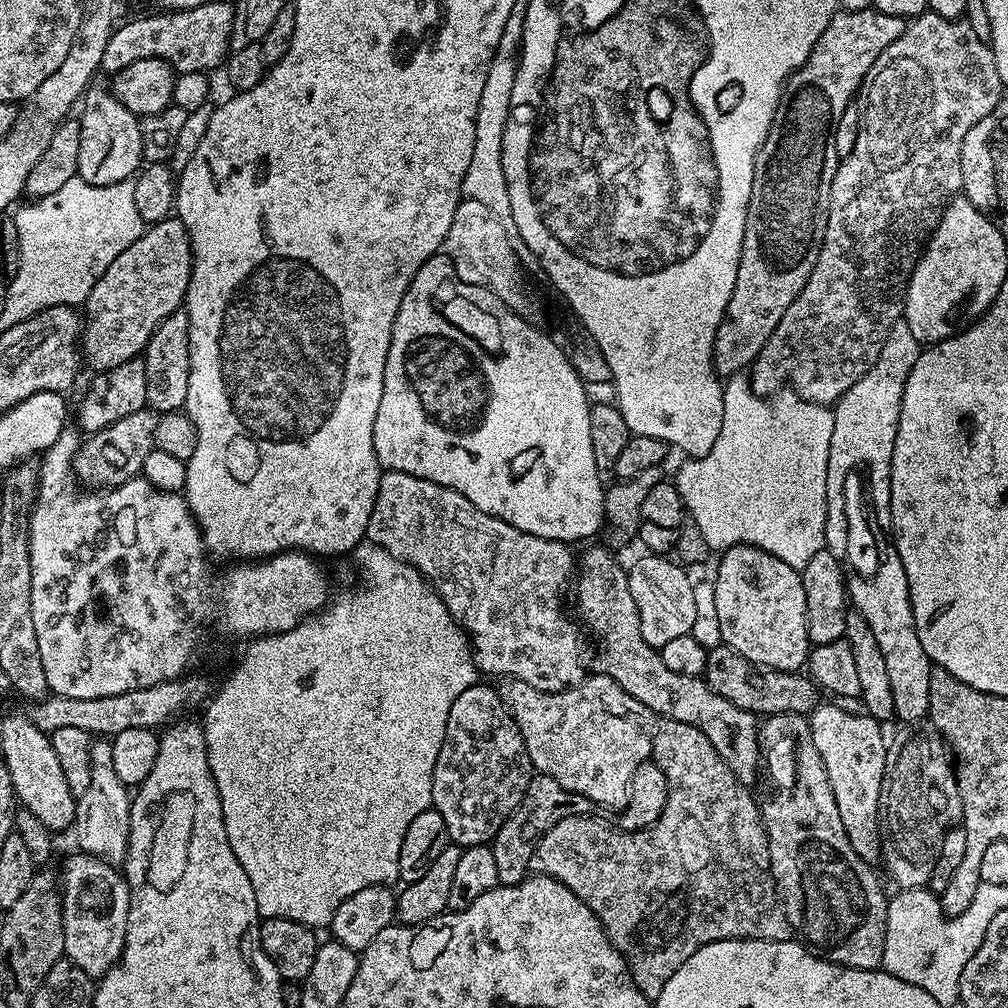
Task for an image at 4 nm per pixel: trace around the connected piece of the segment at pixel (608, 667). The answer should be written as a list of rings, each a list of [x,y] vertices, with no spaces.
[[[588,548],[578,556],[574,592],[575,588],[579,619],[585,629],[596,631],[596,640],[600,643],[600,653],[594,656],[595,667],[597,664],[603,675],[614,678],[622,690],[638,698],[642,706],[651,710],[653,717],[686,722],[702,730],[702,734],[710,738],[710,746],[718,750],[722,762],[726,762],[736,779],[745,786],[752,786],[756,780],[756,767],[759,769],[762,764],[757,717],[734,706],[734,702],[726,702],[726,698],[713,692],[700,676],[678,674],[666,667],[659,651],[642,638],[638,606],[634,606],[634,598],[630,598],[625,565],[620,565],[604,548]]]

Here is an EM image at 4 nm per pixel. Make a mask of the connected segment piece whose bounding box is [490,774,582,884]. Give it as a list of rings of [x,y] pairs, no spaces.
[[[533,775],[532,781],[526,786],[522,802],[510,814],[510,818],[506,818],[506,822],[498,830],[490,845],[494,862],[498,865],[500,884],[517,884],[529,875],[532,855],[546,830],[550,830],[550,826],[554,826],[562,818],[573,815],[579,809],[576,808],[579,804],[582,804],[581,797],[558,786],[554,778]]]

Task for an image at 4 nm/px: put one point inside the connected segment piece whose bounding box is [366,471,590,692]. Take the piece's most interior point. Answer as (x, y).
(503, 586)

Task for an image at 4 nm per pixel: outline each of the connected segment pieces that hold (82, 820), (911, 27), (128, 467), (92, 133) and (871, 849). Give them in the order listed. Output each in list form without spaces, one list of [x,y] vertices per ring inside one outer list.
[[[96,738],[90,750],[90,787],[76,801],[75,847],[81,852],[89,852],[109,864],[123,865],[124,851],[128,849],[130,838],[130,810],[132,796],[129,785],[118,778],[114,771],[112,742],[108,738]]]
[[[925,10],[921,16],[915,17],[905,27],[898,39],[890,42],[882,54],[870,66],[863,84],[860,85],[858,93],[858,107],[860,109],[860,121],[858,122],[858,138],[854,138],[854,150],[849,156],[843,157],[836,165],[834,182],[830,186],[830,202],[828,203],[828,221],[826,222],[826,234],[822,238],[822,246],[818,254],[818,262],[814,262],[814,270],[810,270],[810,278],[806,286],[790,302],[786,314],[778,322],[774,334],[766,342],[766,346],[756,355],[755,360],[750,365],[750,383],[757,393],[772,394],[777,390],[783,389],[785,385],[790,386],[791,391],[797,392],[802,399],[809,400],[815,404],[825,406],[835,405],[837,400],[874,366],[878,354],[882,354],[882,346],[886,342],[886,334],[890,334],[892,323],[901,319],[904,311],[904,292],[908,288],[908,279],[912,277],[914,266],[920,261],[922,245],[931,238],[932,231],[938,226],[946,206],[963,189],[962,166],[960,165],[960,155],[962,154],[962,142],[966,134],[982,118],[998,106],[1002,98],[1002,85],[998,78],[998,66],[994,66],[994,54],[989,41],[978,38],[974,30],[970,30],[967,19],[947,20],[938,14]]]
[[[145,406],[134,414],[126,414],[126,418],[118,418],[118,422],[114,422],[109,428],[91,433],[81,443],[72,460],[75,479],[92,490],[116,488],[127,480],[137,479],[144,471],[146,454],[153,450],[154,426],[158,426],[159,421],[160,416]]]
[[[107,87],[87,89],[82,100],[84,113],[78,116],[82,142],[78,149],[79,179],[90,182],[90,186],[114,186],[123,180],[131,180],[145,163],[142,154],[142,134],[138,131],[138,118],[122,106]]]
[[[821,702],[810,713],[812,745],[822,754],[822,766],[830,778],[830,790],[834,790],[834,802],[838,802],[838,814],[854,846],[854,854],[867,864],[875,865],[882,856],[882,821],[880,818],[880,791],[886,766],[888,744],[880,733],[881,721],[859,711],[847,712],[836,704]]]

